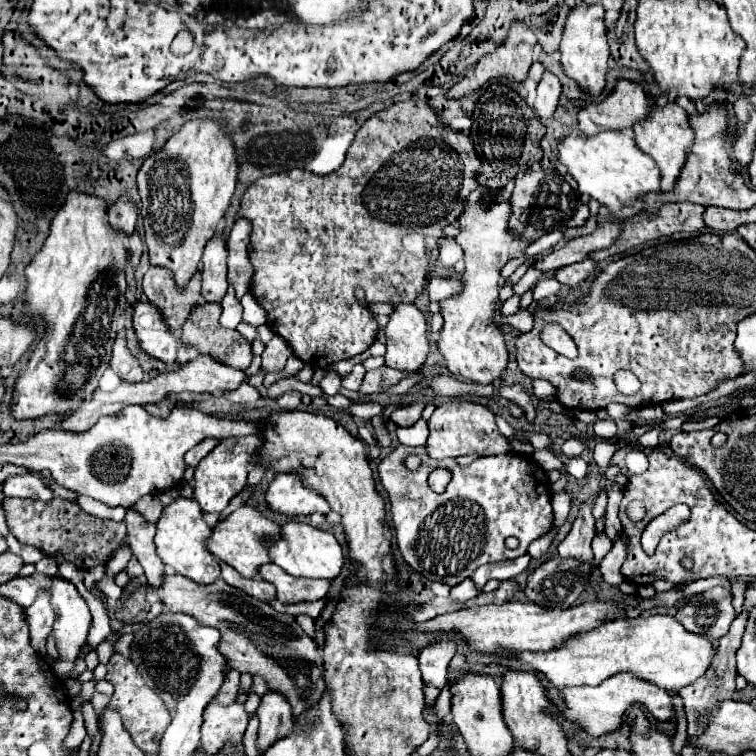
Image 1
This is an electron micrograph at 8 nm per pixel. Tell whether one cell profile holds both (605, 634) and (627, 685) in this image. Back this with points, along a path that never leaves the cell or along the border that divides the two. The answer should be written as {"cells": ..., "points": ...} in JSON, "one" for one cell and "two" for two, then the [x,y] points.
{"cells":"two","points":[[560,689],[586,685],[600,686],[607,678],[612,678],[615,674],[629,673],[634,677],[640,678],[642,681],[650,682],[668,691]]}

